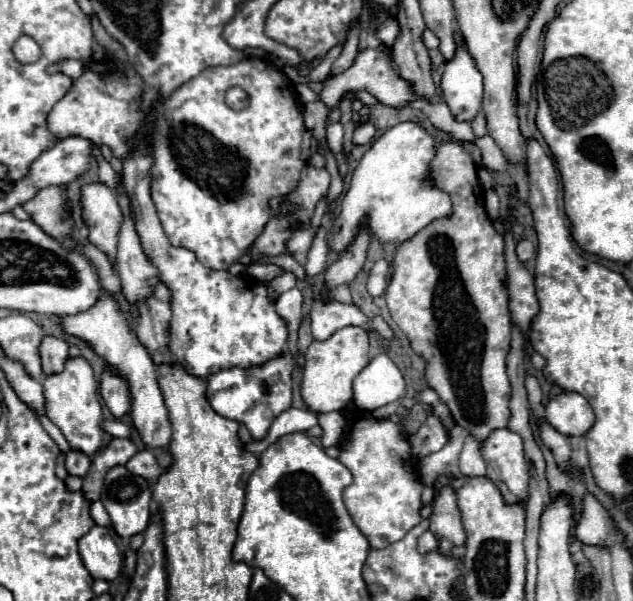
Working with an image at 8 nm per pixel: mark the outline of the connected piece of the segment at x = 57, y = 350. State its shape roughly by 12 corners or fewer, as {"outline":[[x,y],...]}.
{"outline":[[52,334],[40,344],[44,374],[64,368],[68,344]]}

